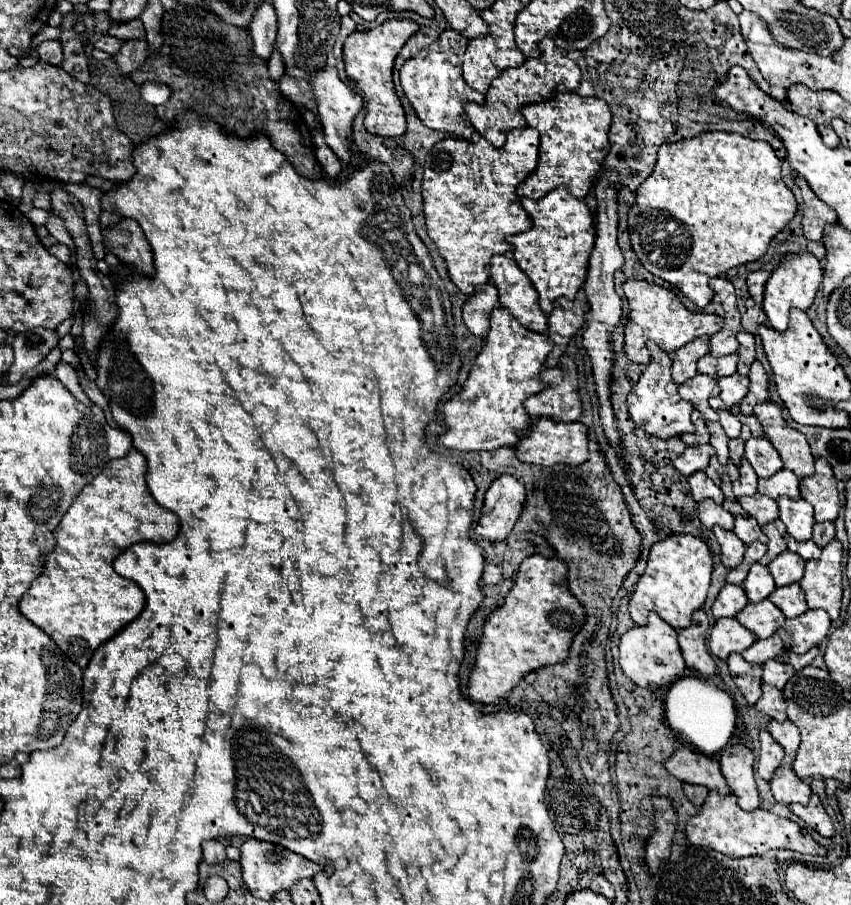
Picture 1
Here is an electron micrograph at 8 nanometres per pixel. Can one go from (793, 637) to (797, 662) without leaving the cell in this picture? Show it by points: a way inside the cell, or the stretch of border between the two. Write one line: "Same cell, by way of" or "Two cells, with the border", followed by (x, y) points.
Two cells, with the border (785, 652), (789, 651), (795, 654), (803, 655), (810, 650)

